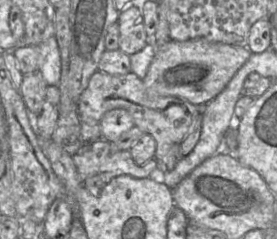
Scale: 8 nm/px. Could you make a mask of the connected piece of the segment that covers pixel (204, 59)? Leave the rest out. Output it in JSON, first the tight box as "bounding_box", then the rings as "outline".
{"bounding_box":[143,39,251,106],"outline":[[[206,39],[174,41],[156,46],[155,57],[143,79],[149,96],[176,97],[198,106],[205,106],[227,86],[251,56],[248,48]]]}

